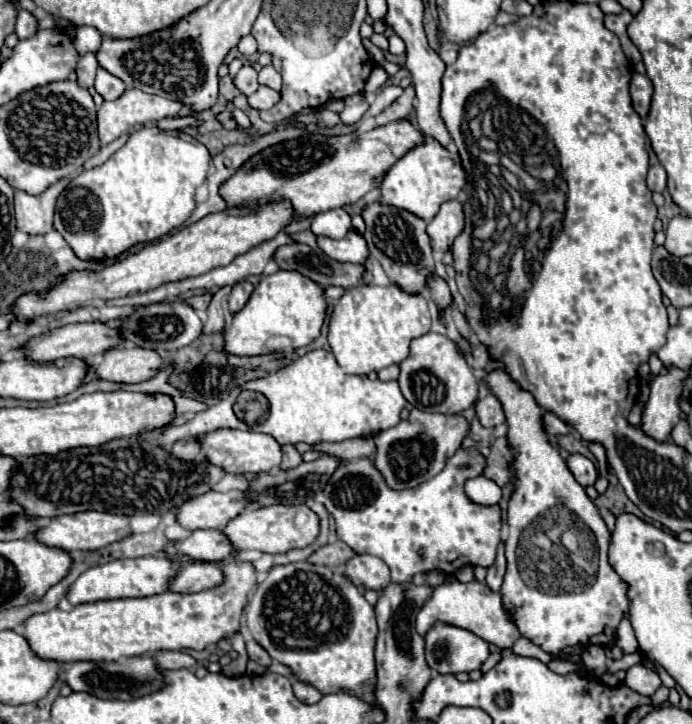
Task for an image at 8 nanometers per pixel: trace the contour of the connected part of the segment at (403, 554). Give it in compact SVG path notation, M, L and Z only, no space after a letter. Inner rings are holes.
M460 448L460 450L446 462L444 470L442 470L438 476L434 476L432 480L426 480L426 482L418 484L416 488L392 490L392 488L386 484L384 476L380 474L380 470L374 466L374 462L372 462L370 458L358 458L358 460L352 460L352 462L340 462L338 468L336 468L336 472L330 476L328 484L324 486L324 496L326 496L326 498L324 498L324 506L326 506L328 514L334 516L338 538L340 538L342 542L346 542L356 554L372 554L372 556L382 558L382 560L388 564L390 572L392 572L392 582L396 582L396 584L406 584L406 582L410 582L412 576L418 574L418 572L440 570L440 572L444 572L444 574L454 574L454 572L458 572L462 566L486 566L486 568L488 568L488 566L492 566L492 562L494 562L494 558L496 558L496 548L498 548L498 542L500 542L500 528L502 528L502 522L500 522L500 506L498 506L498 504L494 504L494 506L474 504L474 502L466 496L466 492L464 492L466 480L468 480L468 478L482 476L484 468L486 468L486 458L484 458L476 448Z

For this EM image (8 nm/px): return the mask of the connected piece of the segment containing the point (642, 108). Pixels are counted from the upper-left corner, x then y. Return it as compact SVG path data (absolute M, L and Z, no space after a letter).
M634 72L632 74L632 84L630 84L630 94L632 94L632 102L634 102L634 110L638 110L638 114L642 116L642 120L648 118L650 112L650 98L652 98L652 82Z

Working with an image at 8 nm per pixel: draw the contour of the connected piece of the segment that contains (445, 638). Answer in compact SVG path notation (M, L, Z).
M432 626L424 640L428 666L440 674L480 670L490 654L488 642L456 626Z

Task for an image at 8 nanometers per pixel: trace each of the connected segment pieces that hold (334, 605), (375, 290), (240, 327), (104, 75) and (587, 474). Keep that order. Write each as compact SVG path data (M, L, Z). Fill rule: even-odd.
M294 562L286 566L274 566L268 576L256 586L241 619L241 629L270 654L272 660L292 668L292 678L318 688L324 696L334 692L346 692L376 706L376 662L374 646L378 636L374 608L366 602L360 590L354 590L342 572L328 566L316 566L310 562Z
M360 284L348 290L332 308L328 324L328 344L336 362L346 374L370 374L390 364L402 362L408 354L410 338L418 338L430 330L432 314L422 294L406 294L398 286Z
M278 270L276 274L264 276L242 310L232 314L226 328L222 330L224 348L222 352L234 356L258 356L268 354L268 338L286 336L292 340L292 348L308 346L314 338L320 336L320 328L326 316L326 300L322 286L302 278L302 274L286 274Z
M98 68L94 88L96 88L96 92L102 94L104 100L114 100L114 98L118 98L118 94L122 94L122 90L126 90L126 84L120 78L114 78L108 70Z
M568 454L566 456L566 464L568 464L568 470L572 472L572 476L576 478L576 482L580 482L582 486L590 486L596 482L596 468L594 464L584 458L582 454Z

